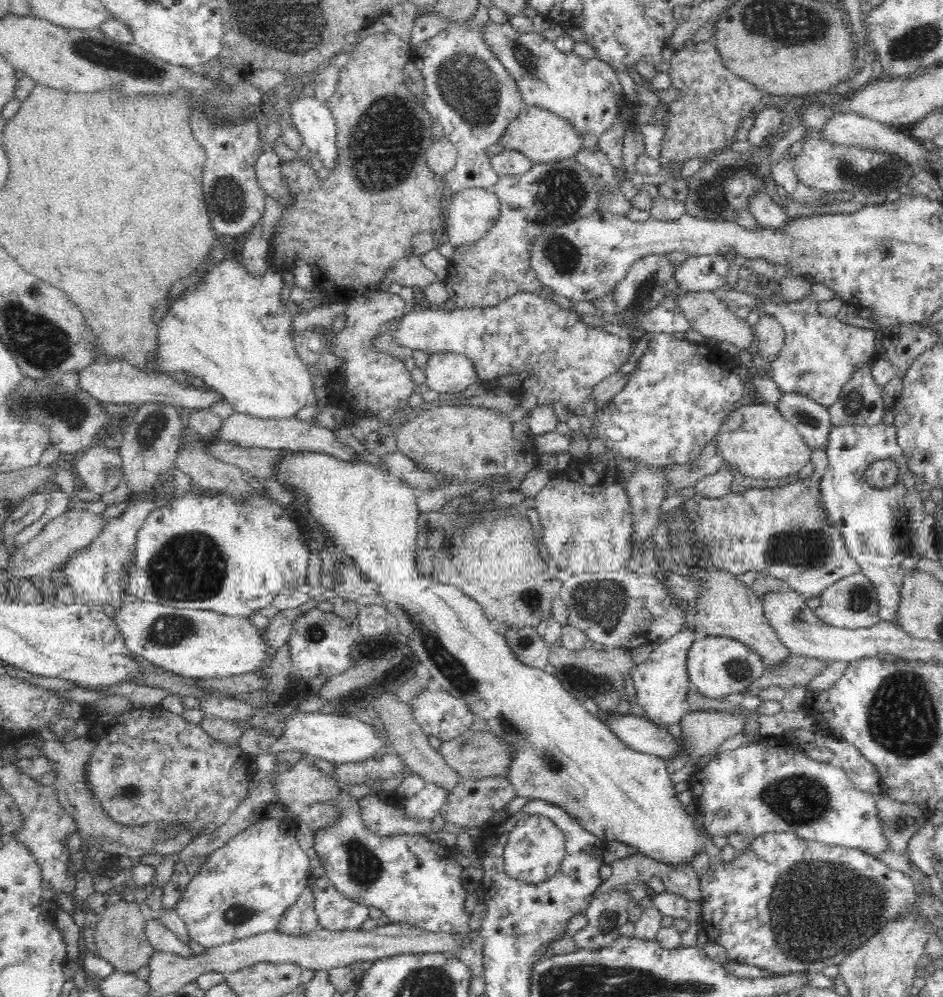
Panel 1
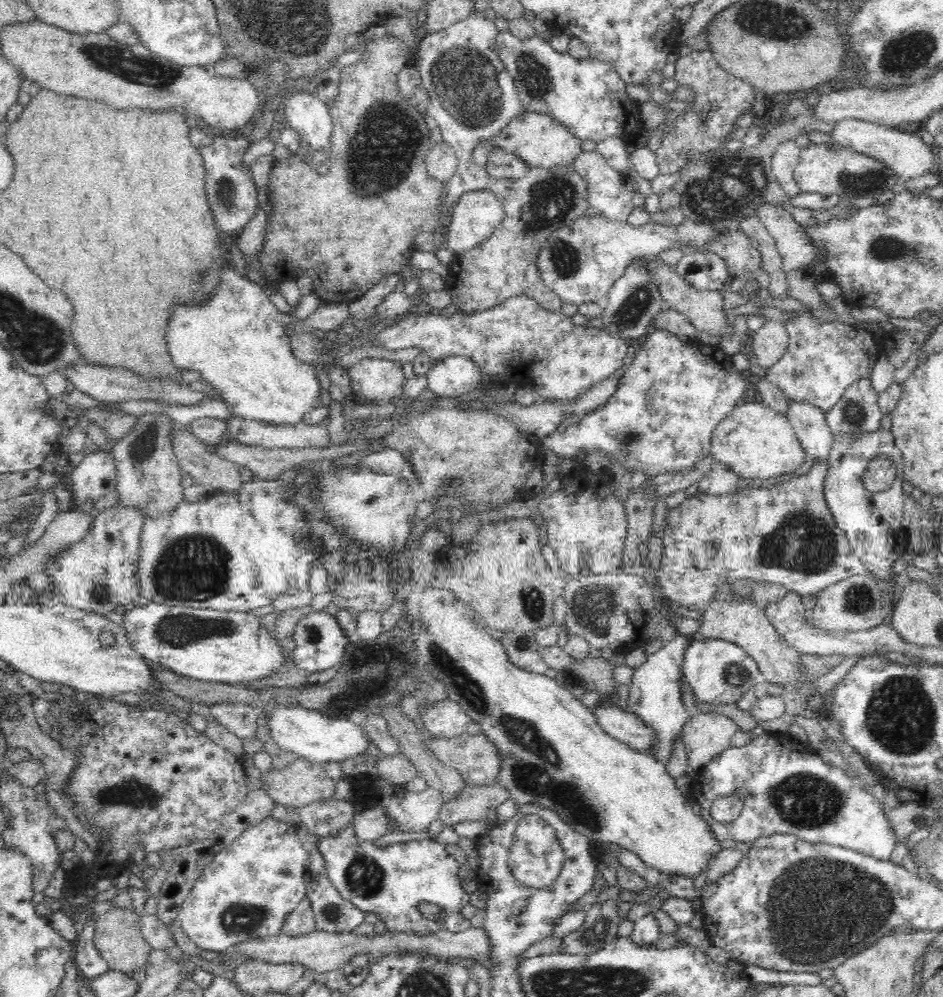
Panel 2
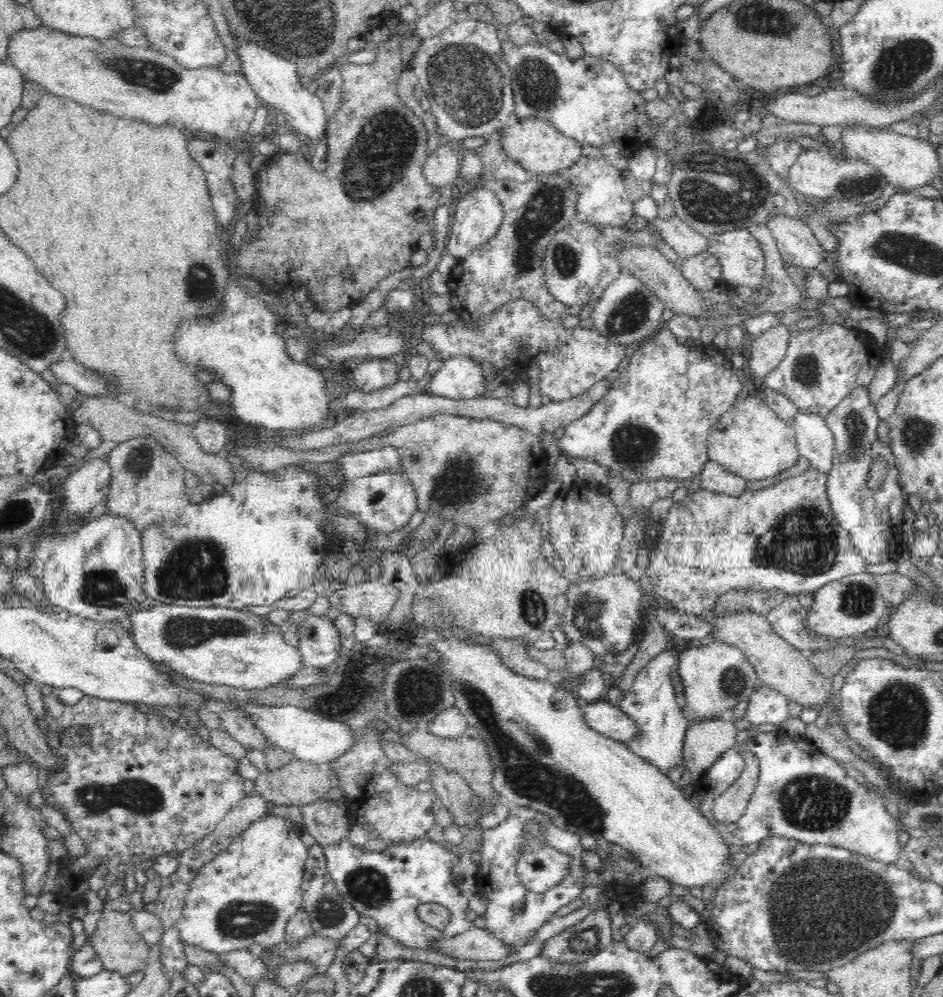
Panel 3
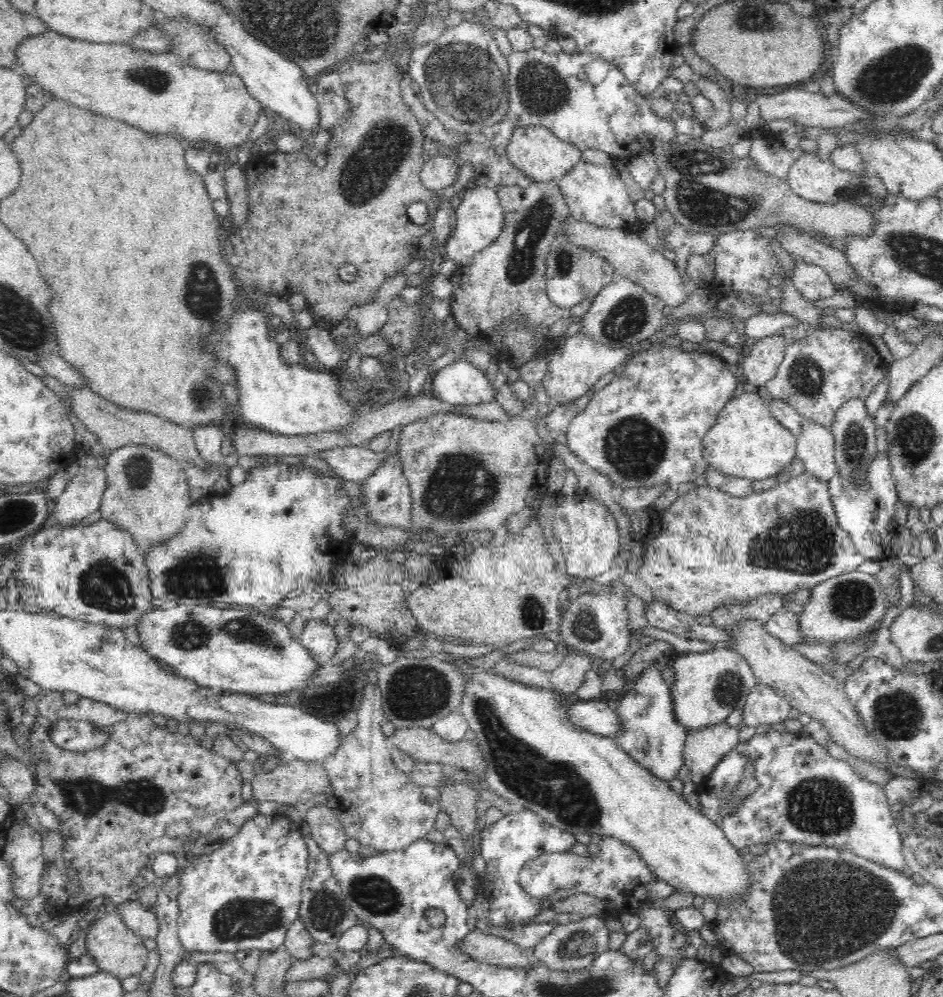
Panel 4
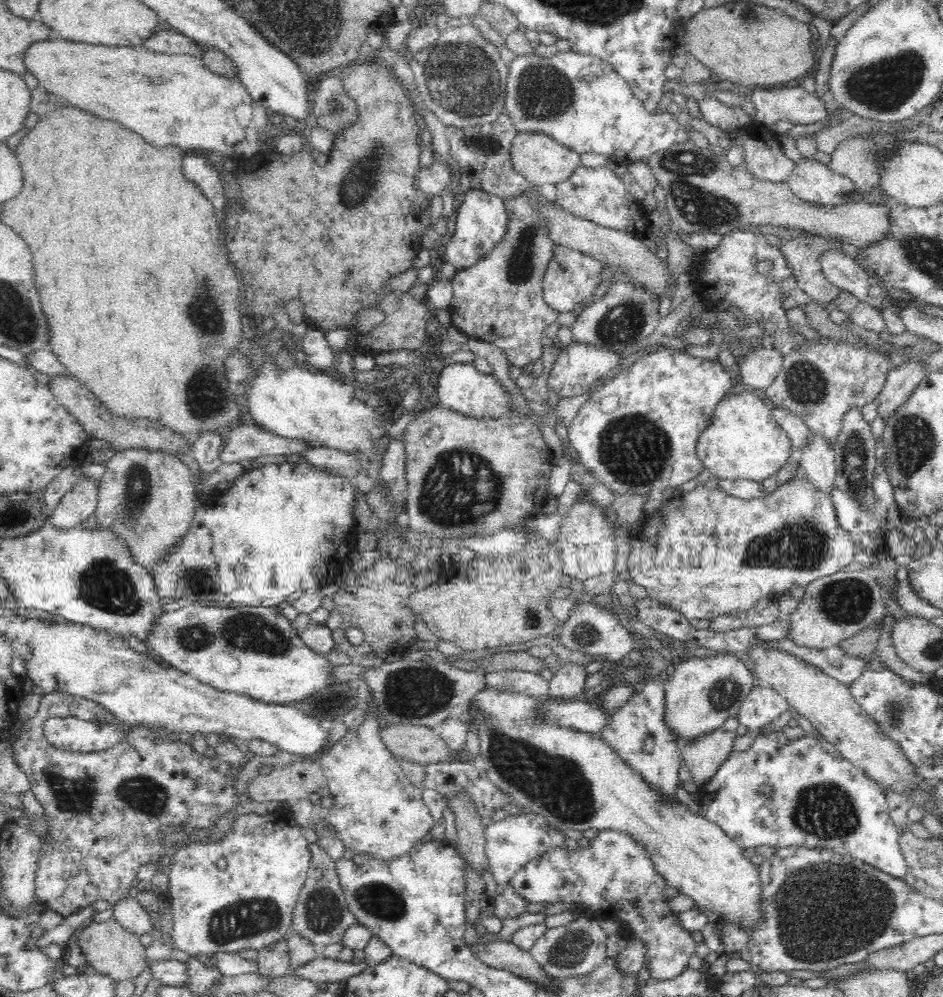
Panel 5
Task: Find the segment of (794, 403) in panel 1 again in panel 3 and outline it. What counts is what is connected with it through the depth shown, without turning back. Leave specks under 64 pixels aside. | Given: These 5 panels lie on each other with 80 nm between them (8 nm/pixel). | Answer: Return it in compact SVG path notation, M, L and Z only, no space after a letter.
M798 409L790 426L795 430L800 455L808 459L810 467L827 473L836 450L833 432L825 418L818 413Z

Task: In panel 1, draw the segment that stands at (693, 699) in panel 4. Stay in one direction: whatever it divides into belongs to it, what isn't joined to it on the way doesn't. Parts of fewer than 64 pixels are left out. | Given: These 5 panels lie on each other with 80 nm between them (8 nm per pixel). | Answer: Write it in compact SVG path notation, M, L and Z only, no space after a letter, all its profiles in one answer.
M706 635L697 639L688 658L690 681L698 688L698 693L712 699L721 699L730 694L744 692L752 682L763 676L763 657L750 646L723 635Z

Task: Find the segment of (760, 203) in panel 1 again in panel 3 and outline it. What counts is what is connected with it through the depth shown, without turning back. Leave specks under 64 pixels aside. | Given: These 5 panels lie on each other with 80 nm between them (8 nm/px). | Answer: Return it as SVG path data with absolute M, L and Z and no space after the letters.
M776 214L768 220L766 226L772 233L785 266L816 269L825 260L833 264L834 269L837 268L833 253L822 248L804 220Z

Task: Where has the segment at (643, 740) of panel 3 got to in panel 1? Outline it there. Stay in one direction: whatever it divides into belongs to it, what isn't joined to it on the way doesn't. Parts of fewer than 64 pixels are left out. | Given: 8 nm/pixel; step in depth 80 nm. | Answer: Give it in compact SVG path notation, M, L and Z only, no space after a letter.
M691 626L678 634L668 638L668 641L658 643L647 658L641 659L641 663L634 670L632 679L636 689L636 704L646 713L646 719L668 728L672 724L678 724L679 719L685 716L682 705L688 698L690 690L688 658L690 650L697 640L694 628Z

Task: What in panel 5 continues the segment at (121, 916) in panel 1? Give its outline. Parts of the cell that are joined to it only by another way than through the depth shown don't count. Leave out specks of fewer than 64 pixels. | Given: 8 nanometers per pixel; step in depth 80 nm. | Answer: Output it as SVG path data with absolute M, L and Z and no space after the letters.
M114 916L98 922L88 921L80 936L73 941L81 949L93 971L112 977L115 981L136 979L147 968L146 945L142 938L120 925Z

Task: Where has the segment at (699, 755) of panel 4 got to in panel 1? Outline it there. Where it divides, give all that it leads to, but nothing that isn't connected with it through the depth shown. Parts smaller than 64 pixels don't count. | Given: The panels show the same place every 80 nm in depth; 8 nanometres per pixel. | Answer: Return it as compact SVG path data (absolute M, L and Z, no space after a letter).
M740 708L740 712L722 712L722 710L698 710L698 712L691 712L682 716L679 719L684 742L686 742L688 753L691 754L690 766L694 767L702 756L706 756L708 752L716 750L721 744L730 738L736 736L744 731L744 726L748 722L750 714L757 714L756 712Z

